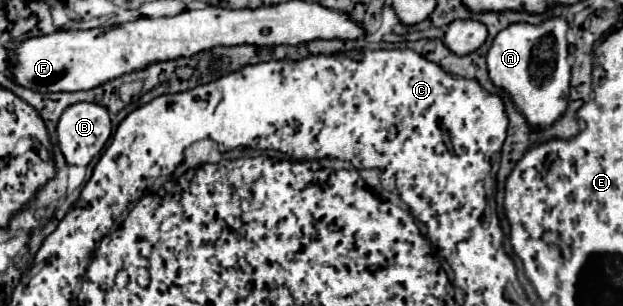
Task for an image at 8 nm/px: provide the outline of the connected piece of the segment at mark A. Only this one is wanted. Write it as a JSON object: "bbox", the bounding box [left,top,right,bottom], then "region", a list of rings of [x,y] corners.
{"bbox":[488,17,570,127],"region":[[[550,17],[540,25],[512,23],[502,29],[488,51],[488,73],[496,87],[506,89],[512,95],[514,105],[522,111],[530,125],[550,127],[568,105],[570,89],[570,65],[568,65],[568,21],[562,17]]]}

